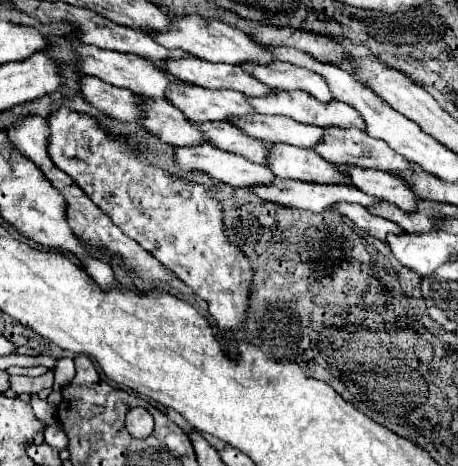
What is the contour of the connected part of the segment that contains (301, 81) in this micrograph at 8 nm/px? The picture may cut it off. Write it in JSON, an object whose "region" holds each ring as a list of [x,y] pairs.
{"region":[[[242,62],[240,68],[266,86],[282,88],[282,90],[306,90],[320,102],[332,100],[326,80],[322,80],[320,74],[314,74],[312,70],[294,66],[294,64],[286,64],[286,62],[272,62],[272,64]]]}

